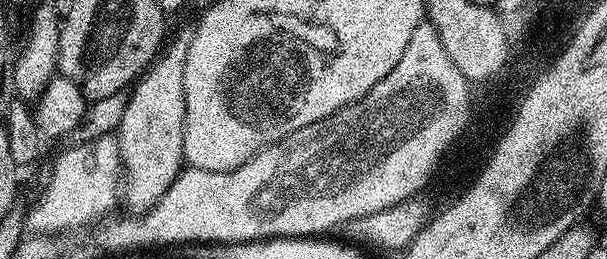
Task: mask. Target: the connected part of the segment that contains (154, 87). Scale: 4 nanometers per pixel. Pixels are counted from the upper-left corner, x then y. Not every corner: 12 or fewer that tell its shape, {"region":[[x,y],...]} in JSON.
{"region":[[188,39],[137,78],[114,138],[122,203],[151,209],[185,166]]}

